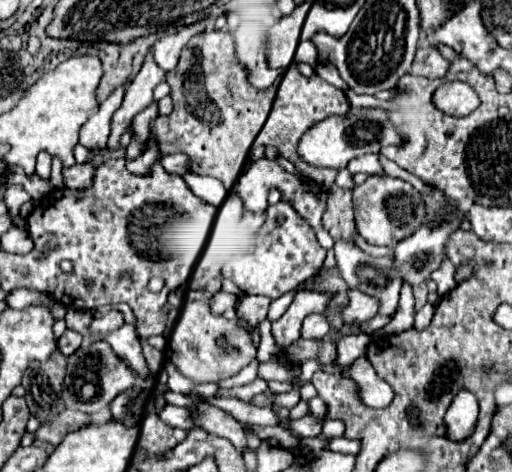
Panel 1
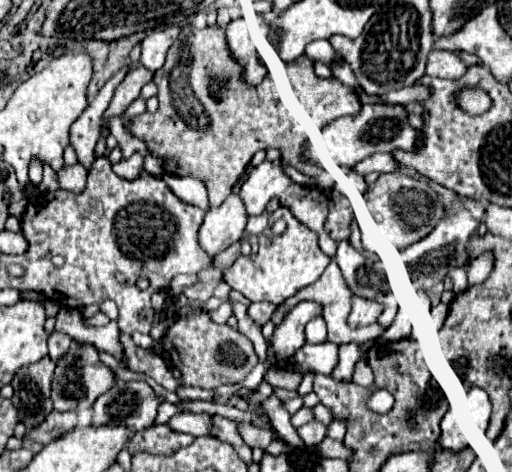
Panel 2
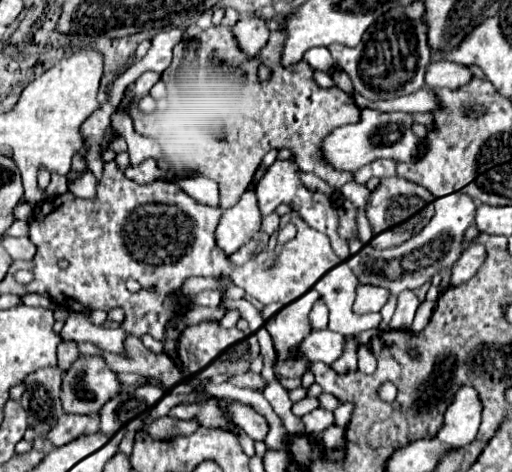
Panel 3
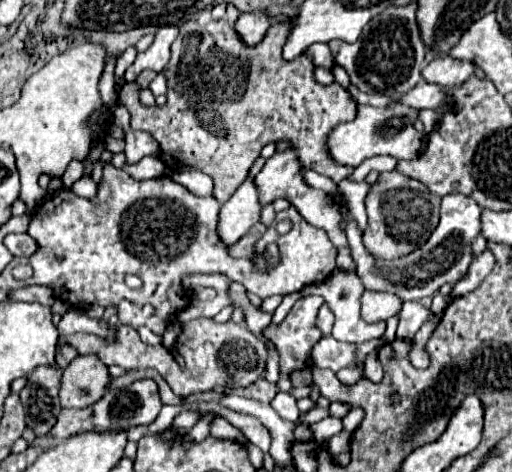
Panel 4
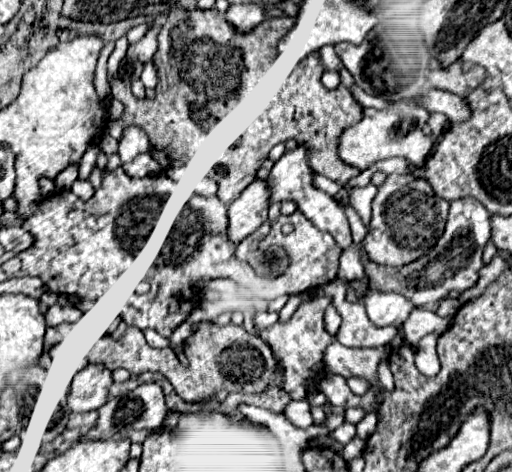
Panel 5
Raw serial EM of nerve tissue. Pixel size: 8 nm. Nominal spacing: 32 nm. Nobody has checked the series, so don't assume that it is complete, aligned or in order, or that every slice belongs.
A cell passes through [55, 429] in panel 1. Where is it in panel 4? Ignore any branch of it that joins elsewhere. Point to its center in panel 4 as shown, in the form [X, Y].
[70, 422]

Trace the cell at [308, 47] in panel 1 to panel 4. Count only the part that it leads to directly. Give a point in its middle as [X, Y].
[319, 52]

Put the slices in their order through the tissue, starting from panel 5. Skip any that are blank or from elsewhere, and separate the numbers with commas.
5, 4, 3, 2, 1

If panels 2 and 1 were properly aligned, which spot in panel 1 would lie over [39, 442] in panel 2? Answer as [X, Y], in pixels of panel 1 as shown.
[54, 442]

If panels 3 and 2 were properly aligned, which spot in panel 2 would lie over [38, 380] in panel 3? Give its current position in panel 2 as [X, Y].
[30, 377]

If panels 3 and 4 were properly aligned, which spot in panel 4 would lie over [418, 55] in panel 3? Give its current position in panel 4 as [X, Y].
[414, 49]

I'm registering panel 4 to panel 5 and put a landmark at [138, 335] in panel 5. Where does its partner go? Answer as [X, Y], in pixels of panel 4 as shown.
[132, 331]

